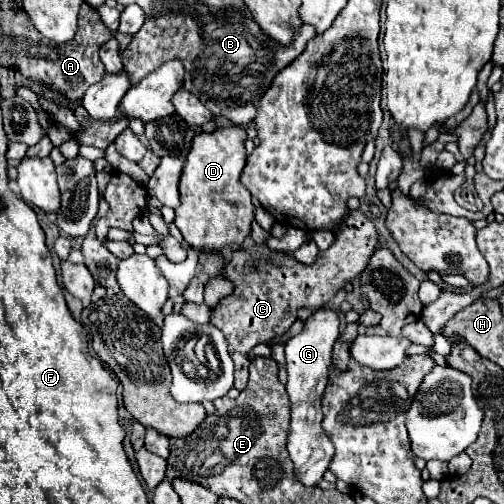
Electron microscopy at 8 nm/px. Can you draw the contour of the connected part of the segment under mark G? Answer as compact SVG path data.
M316 309L306 321L302 331L288 339L286 343L286 371L288 371L288 383L286 391L290 397L292 407L292 421L290 421L290 435L288 435L288 453L296 467L296 475L306 487L316 487L318 481L324 477L330 455L334 455L334 447L330 445L330 439L322 435L322 405L320 399L324 395L324 387L328 383L328 367L332 357L332 347L340 335L338 331L340 317L332 309Z

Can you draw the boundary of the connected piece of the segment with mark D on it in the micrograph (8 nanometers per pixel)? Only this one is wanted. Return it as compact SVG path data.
M228 125L218 127L212 133L202 131L190 143L178 181L180 207L176 209L174 225L184 235L184 241L198 251L220 251L230 243L242 245L244 237L250 233L254 205L250 191L240 183L240 173L246 163L244 141L246 129Z

